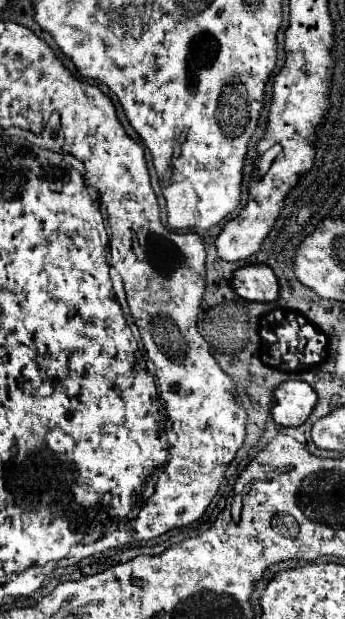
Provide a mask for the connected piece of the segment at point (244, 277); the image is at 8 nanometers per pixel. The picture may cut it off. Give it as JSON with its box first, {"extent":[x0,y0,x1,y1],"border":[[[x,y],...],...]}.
{"extent":[230,265,278,301],"border":[[[246,265],[234,271],[230,287],[246,301],[274,301],[278,299],[278,281],[268,265]]]}

